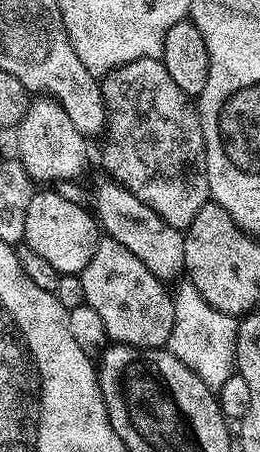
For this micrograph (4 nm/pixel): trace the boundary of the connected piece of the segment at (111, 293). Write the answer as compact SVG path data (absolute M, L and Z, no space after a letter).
M105 236L100 239L95 248L95 256L91 256L91 260L87 263L87 268L83 268L80 273L81 282L83 286L84 303L95 310L96 315L103 320L103 328L106 335L114 343L122 346L138 346L144 350L155 350L164 347L168 343L171 336L171 328L175 324L175 304L173 303L173 296L168 286L162 279L155 276L155 272L151 272L151 268L147 268L147 264L143 264L143 260L139 260L139 256L133 255L132 252L127 252L127 248L123 248L123 244L119 244L119 240Z

